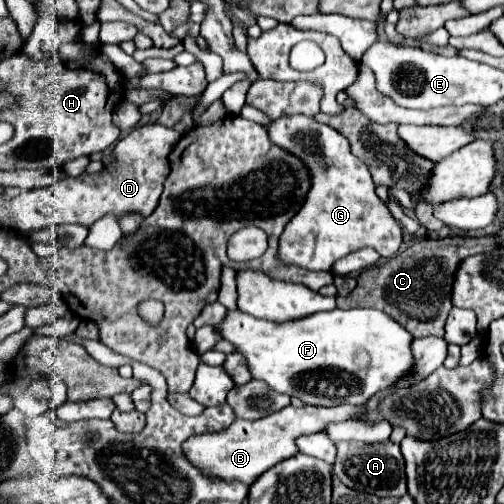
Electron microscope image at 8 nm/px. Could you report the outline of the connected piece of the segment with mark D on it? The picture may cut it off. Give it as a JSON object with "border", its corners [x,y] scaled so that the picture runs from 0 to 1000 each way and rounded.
{"border":[[[290,246],[282,254],[266,254],[254,270],[246,270],[242,278],[234,278],[234,286],[226,290],[222,306],[228,310],[226,325],[206,331],[202,341],[190,345],[163,345],[155,353],[131,353],[131,357],[115,357],[111,365],[95,369],[95,373],[71,373],[71,377],[48,377],[40,389],[32,389],[28,397],[20,397],[20,417],[28,425],[28,452],[44,464],[63,460],[63,456],[83,456],[83,452],[99,452],[107,444],[163,444],[163,448],[183,448],[194,433],[202,433],[210,421],[226,421],[230,429],[238,429],[242,421],[278,421],[282,429],[294,429],[310,405],[313,393],[321,385],[321,365],[337,341],[333,329],[333,306],[341,302],[341,294],[349,290],[349,282],[357,278],[357,266],[345,262],[341,254],[325,254],[317,246]]]}

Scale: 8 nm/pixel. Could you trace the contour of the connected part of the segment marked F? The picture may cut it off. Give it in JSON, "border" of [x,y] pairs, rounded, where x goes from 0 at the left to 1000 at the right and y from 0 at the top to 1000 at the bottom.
{"border":[[[702,611],[702,615],[655,615],[631,619],[611,631],[571,635],[563,643],[544,643],[536,635],[516,635],[484,619],[452,615],[452,627],[425,647],[425,655],[468,687],[488,710],[488,722],[508,754],[524,754],[540,774],[571,786],[591,786],[615,806],[675,806],[675,802],[722,802],[750,774],[774,770],[790,750],[817,734],[813,698],[813,659],[806,659],[770,623],[742,611]]]}

